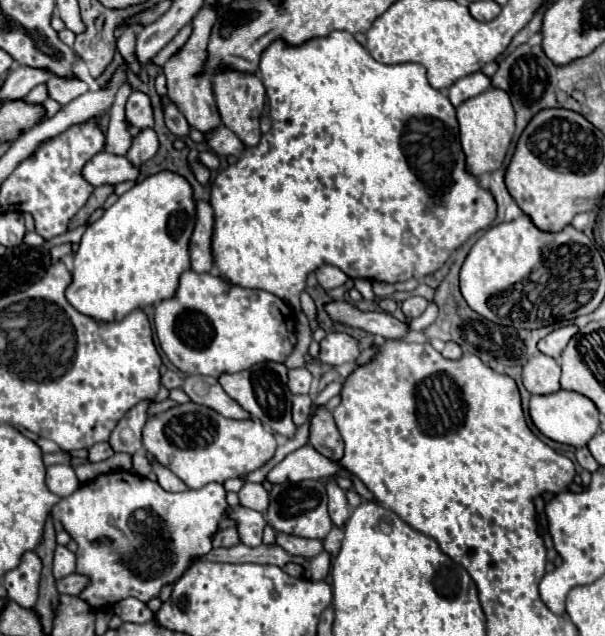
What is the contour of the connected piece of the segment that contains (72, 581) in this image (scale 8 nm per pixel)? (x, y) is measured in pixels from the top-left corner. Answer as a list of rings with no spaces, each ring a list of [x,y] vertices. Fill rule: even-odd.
[[[69,574],[61,580],[57,580],[57,590],[59,592],[65,592],[65,594],[79,594],[83,592],[83,588],[89,584],[89,578],[83,576],[83,574]]]

